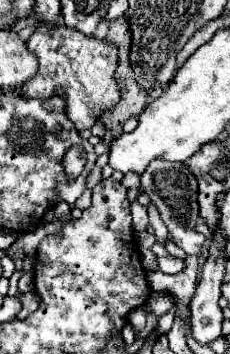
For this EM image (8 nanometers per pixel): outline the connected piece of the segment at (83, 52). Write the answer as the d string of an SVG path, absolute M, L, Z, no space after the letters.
M38 25L26 45L36 55L40 67L36 77L22 85L22 97L50 99L52 95L56 95L58 89L62 89L66 101L66 115L78 131L92 129L98 115L102 115L106 109L112 109L120 101L118 85L114 79L118 49L106 45L106 41L80 35L80 31L72 31L64 25Z

